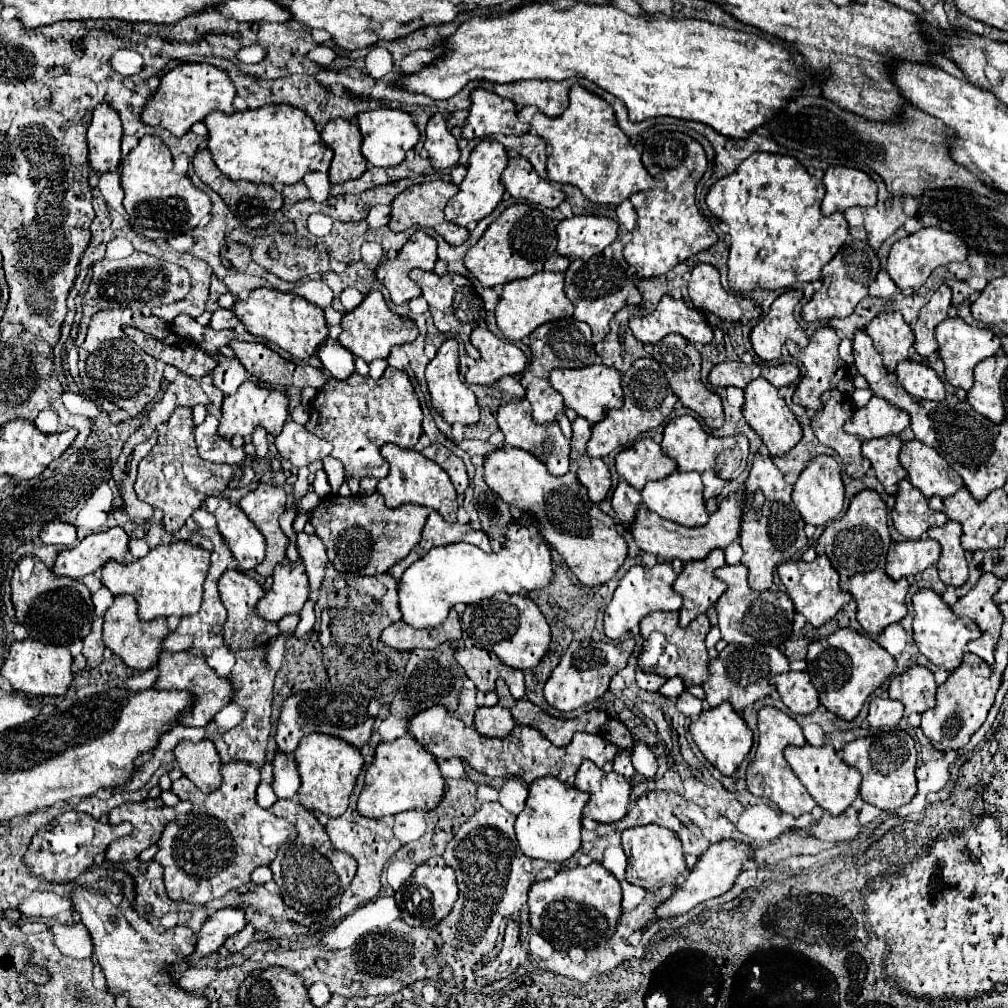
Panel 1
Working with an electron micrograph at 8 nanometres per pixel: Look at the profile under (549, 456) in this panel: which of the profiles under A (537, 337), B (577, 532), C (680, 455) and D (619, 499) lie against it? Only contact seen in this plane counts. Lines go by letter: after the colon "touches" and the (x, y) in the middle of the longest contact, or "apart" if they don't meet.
A: touches (533, 418)
B: touches (538, 459)
C: apart
D: apart

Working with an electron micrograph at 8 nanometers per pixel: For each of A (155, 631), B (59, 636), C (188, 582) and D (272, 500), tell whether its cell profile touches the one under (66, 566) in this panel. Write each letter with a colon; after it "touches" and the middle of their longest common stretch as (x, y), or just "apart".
A: apart
B: touches (64, 576)
C: touches (117, 561)
D: apart

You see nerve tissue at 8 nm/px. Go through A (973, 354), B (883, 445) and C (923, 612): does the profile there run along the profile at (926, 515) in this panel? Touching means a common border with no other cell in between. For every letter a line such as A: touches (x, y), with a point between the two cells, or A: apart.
A: apart
B: touches (898, 483)
C: apart

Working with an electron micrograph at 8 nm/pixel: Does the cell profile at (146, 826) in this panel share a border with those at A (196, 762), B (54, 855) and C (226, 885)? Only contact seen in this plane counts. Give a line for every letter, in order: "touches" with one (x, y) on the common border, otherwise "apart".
A: apart
B: touches (116, 825)
C: touches (164, 827)

